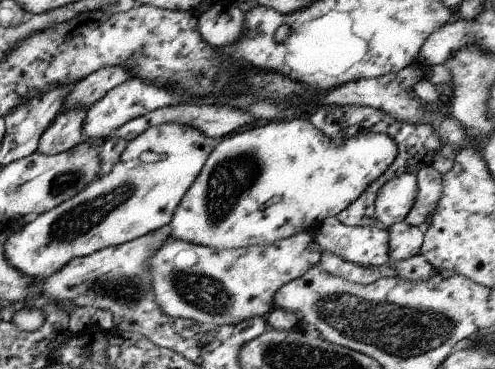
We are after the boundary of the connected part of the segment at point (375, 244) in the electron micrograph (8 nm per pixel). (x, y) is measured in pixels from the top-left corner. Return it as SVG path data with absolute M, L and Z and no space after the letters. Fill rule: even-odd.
M335 216L324 219L314 228L314 238L323 254L333 255L367 269L376 270L388 259L388 231L375 226L344 226Z

